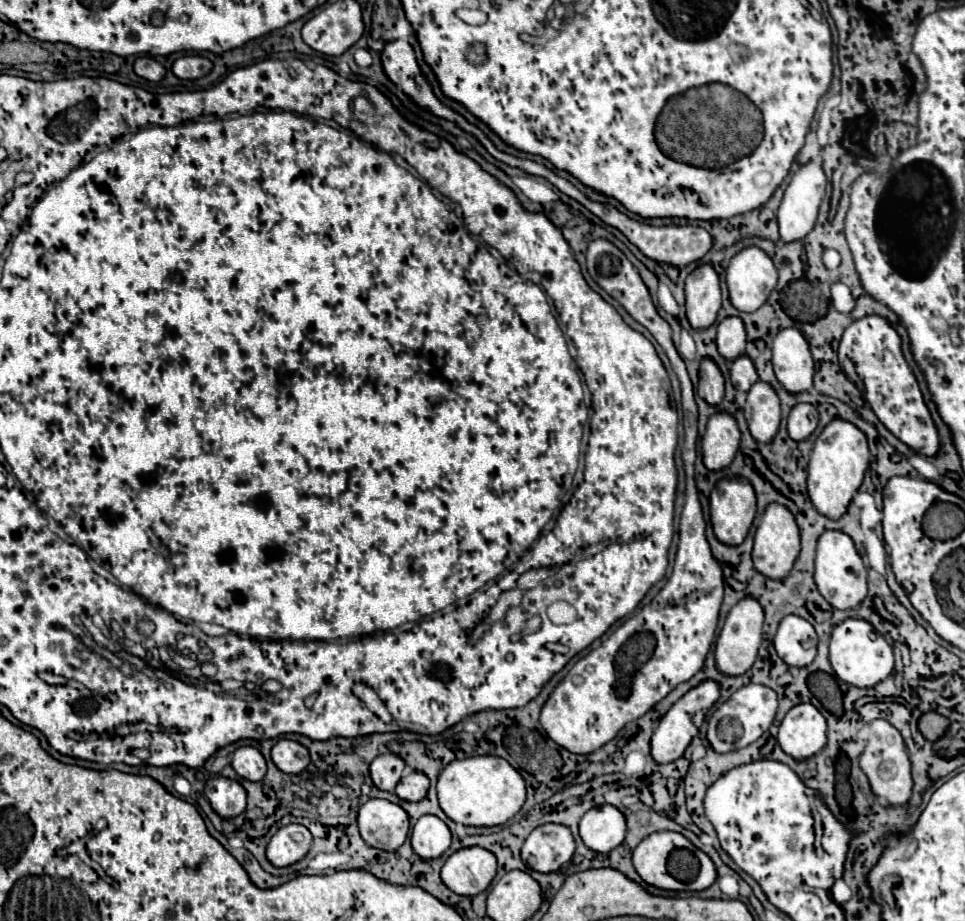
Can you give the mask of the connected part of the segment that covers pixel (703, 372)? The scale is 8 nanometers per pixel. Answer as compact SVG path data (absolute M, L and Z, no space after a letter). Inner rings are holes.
M702 359L700 363L698 395L708 405L718 405L724 397L724 377L712 359Z

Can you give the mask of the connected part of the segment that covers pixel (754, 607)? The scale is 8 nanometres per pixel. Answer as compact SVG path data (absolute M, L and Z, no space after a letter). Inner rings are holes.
M746 597L736 603L736 607L728 613L726 623L716 639L716 669L726 677L738 677L744 675L756 661L758 645L762 643L762 623L764 623L764 611L760 603L754 597ZM760 641L760 643L758 643Z

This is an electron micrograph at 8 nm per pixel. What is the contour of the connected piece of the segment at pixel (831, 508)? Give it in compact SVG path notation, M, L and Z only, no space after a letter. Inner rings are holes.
M834 419L824 427L816 439L808 467L808 495L818 513L828 519L840 519L846 513L848 503L862 485L864 473L868 469L868 459L868 443L858 427L844 419Z

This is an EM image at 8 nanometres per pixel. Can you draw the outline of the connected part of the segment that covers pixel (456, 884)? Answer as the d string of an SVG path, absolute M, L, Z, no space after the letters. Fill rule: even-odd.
M482 847L452 853L442 867L442 883L456 895L474 897L482 893L496 875L496 857Z

